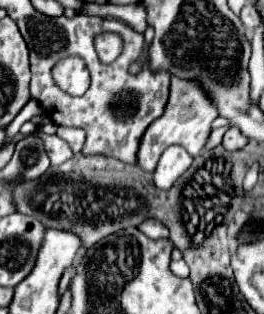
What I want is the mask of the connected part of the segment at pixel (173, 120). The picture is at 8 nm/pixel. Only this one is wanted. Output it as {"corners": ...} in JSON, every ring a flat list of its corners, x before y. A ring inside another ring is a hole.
{"corners":[[172,76,168,108,166,108,164,116,160,116,160,120,154,120,148,126,148,132,144,132,138,148,138,167,142,168,144,172,154,172,160,154,172,144,186,148,186,152,196,158,208,140,210,124,216,116,218,116,216,106,212,102,208,102,208,96,204,96,204,92,200,92,200,88,196,88,196,84,192,84,192,80,176,80,176,76]]}

